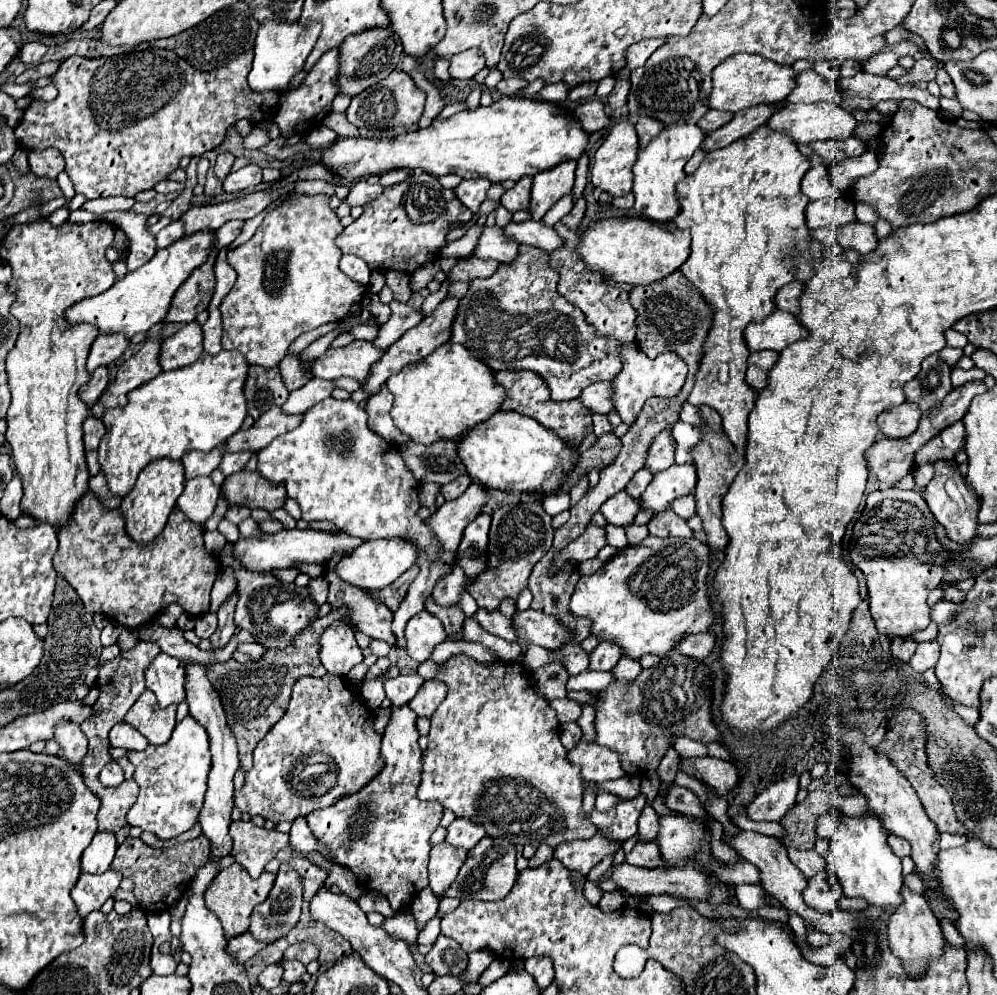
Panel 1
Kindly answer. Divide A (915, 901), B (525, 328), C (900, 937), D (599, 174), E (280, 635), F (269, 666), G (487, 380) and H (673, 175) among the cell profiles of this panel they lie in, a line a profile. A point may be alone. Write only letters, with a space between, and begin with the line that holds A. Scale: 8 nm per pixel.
A C
B
D
E
F
G
H

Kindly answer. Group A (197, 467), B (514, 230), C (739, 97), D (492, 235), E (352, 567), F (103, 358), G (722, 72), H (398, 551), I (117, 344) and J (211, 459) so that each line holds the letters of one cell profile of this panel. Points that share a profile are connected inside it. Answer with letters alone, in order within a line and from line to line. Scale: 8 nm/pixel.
A J
B
C G
D
E H
F I

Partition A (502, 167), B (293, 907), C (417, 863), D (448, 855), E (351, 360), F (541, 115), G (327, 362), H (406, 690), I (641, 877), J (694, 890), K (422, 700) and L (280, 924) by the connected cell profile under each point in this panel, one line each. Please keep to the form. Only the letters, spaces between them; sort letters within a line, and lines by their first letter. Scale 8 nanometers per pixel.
A F
B L
C
D
E G
H
I J
K

